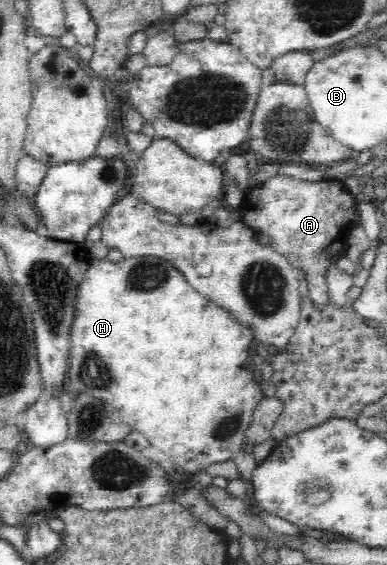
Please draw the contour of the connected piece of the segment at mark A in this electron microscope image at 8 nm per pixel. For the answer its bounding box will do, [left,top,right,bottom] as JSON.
[239,173,361,306]

